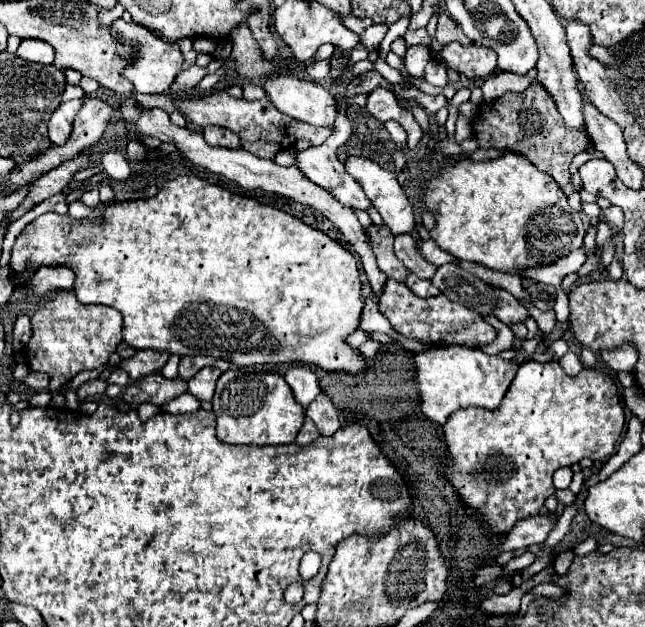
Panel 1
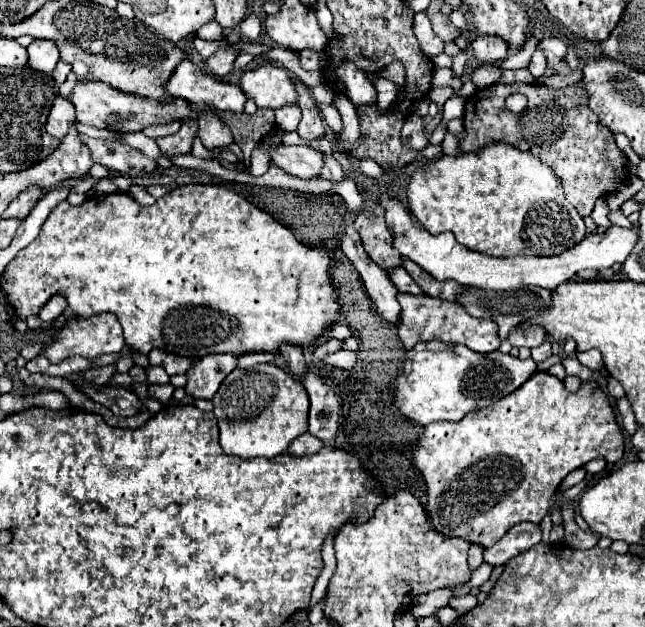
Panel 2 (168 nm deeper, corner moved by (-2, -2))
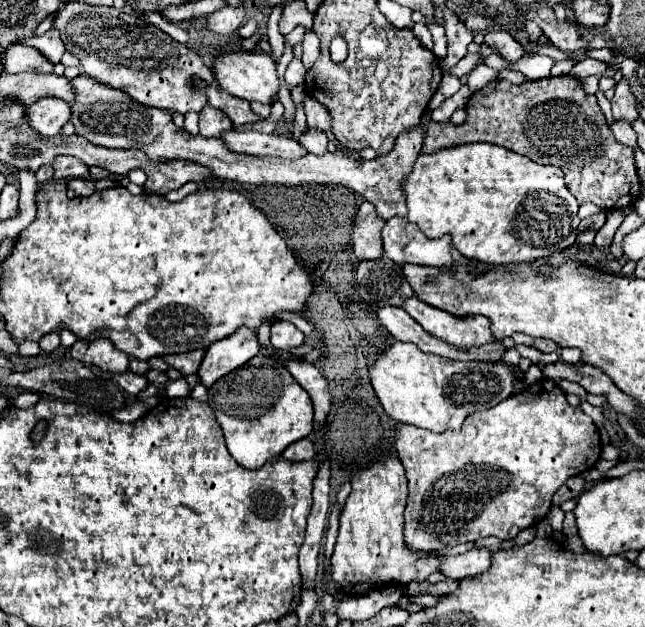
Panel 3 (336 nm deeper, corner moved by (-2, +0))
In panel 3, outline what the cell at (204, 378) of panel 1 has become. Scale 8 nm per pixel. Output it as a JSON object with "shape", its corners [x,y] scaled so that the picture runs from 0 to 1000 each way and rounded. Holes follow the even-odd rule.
{"shape":[[[371,523],[364,536],[352,536],[352,542],[340,542],[340,549],[327,549],[327,555],[321,555],[318,571],[305,590],[309,609],[318,619],[327,619],[333,606],[371,587],[398,561],[402,561],[398,536],[392,530],[383,530],[383,523]]]}

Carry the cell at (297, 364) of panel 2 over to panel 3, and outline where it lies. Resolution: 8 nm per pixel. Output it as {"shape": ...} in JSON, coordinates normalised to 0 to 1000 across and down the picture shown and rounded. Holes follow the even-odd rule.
{"shape":[[[426,514],[420,520],[420,552],[426,558],[451,558],[451,555],[464,555],[470,549],[473,536],[467,526],[460,526],[451,514]]]}

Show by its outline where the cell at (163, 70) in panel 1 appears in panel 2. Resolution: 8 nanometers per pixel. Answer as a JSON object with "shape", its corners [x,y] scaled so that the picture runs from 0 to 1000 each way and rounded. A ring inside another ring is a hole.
{"shape":[[[284,96],[256,144],[268,156],[287,159],[302,179],[377,179],[383,153],[371,137],[336,128],[296,96]]]}

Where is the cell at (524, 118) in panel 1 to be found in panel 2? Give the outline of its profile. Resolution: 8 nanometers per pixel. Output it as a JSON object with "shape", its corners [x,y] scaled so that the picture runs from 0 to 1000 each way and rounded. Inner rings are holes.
{"shape":[[[771,131],[736,144],[724,156],[718,195],[724,217],[712,226],[715,242],[736,242],[767,226],[783,226],[802,239],[823,242],[870,284],[876,316],[895,332],[898,344],[913,344],[929,316],[966,303],[975,290],[972,249],[957,236],[947,207],[941,207],[910,172],[910,144],[901,137],[857,144],[839,134]],[[798,147],[814,150],[820,159],[808,182],[795,182],[780,169],[780,159]]]}

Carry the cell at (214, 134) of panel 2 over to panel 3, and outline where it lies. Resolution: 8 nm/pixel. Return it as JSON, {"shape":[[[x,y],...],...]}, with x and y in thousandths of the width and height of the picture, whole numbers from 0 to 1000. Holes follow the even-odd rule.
{"shape":[[[318,169],[309,179],[309,214],[318,220],[343,220],[352,207],[358,207],[361,195],[336,172]]]}

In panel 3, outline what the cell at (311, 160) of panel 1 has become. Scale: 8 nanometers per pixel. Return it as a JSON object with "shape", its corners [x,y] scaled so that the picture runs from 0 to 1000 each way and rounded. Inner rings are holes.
{"shape":[[[355,207],[349,211],[346,223],[361,242],[389,246],[389,249],[429,249],[445,255],[464,255],[467,249],[479,246],[460,223],[426,217],[426,214]]]}

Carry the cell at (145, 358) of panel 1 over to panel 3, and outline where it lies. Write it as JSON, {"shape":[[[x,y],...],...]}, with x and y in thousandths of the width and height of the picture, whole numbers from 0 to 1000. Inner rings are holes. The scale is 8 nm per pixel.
{"shape":[[[290,561],[290,565],[262,565],[262,568],[253,568],[253,574],[265,584],[265,587],[274,587],[284,600],[290,596],[302,596],[312,574],[315,574],[315,565],[318,561]]]}

